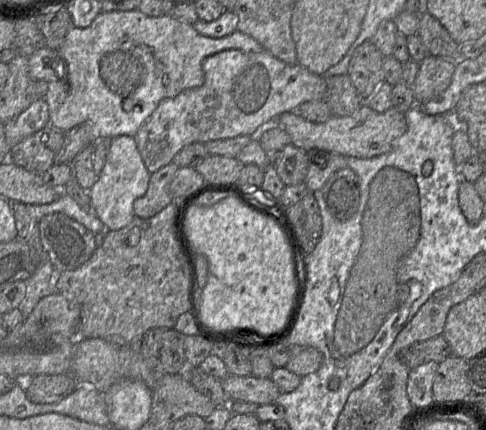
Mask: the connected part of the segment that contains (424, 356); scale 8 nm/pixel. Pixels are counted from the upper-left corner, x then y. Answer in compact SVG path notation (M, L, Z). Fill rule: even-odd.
M441 334L404 348L400 353L400 359L411 370L430 361L439 363L448 355L449 345Z

